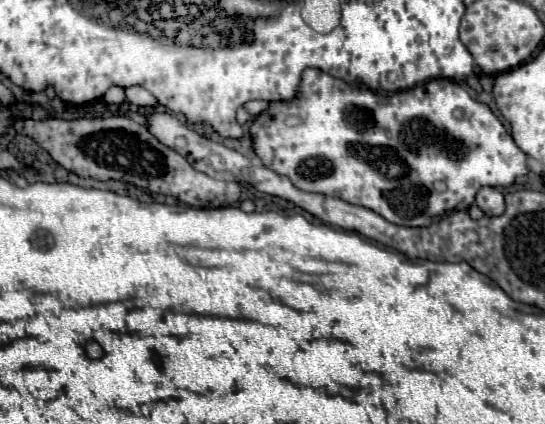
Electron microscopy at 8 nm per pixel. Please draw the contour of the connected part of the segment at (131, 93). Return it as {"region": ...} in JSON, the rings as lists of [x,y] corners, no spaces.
{"region":[[[138,85],[126,89],[126,99],[128,99],[128,103],[138,105],[138,107],[158,107],[160,105],[158,99],[148,89],[138,87]]]}

